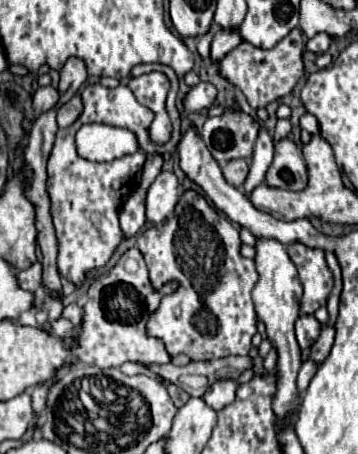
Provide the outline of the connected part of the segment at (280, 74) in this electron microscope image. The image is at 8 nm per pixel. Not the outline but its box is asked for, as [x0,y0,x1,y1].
[220,28,305,108]

